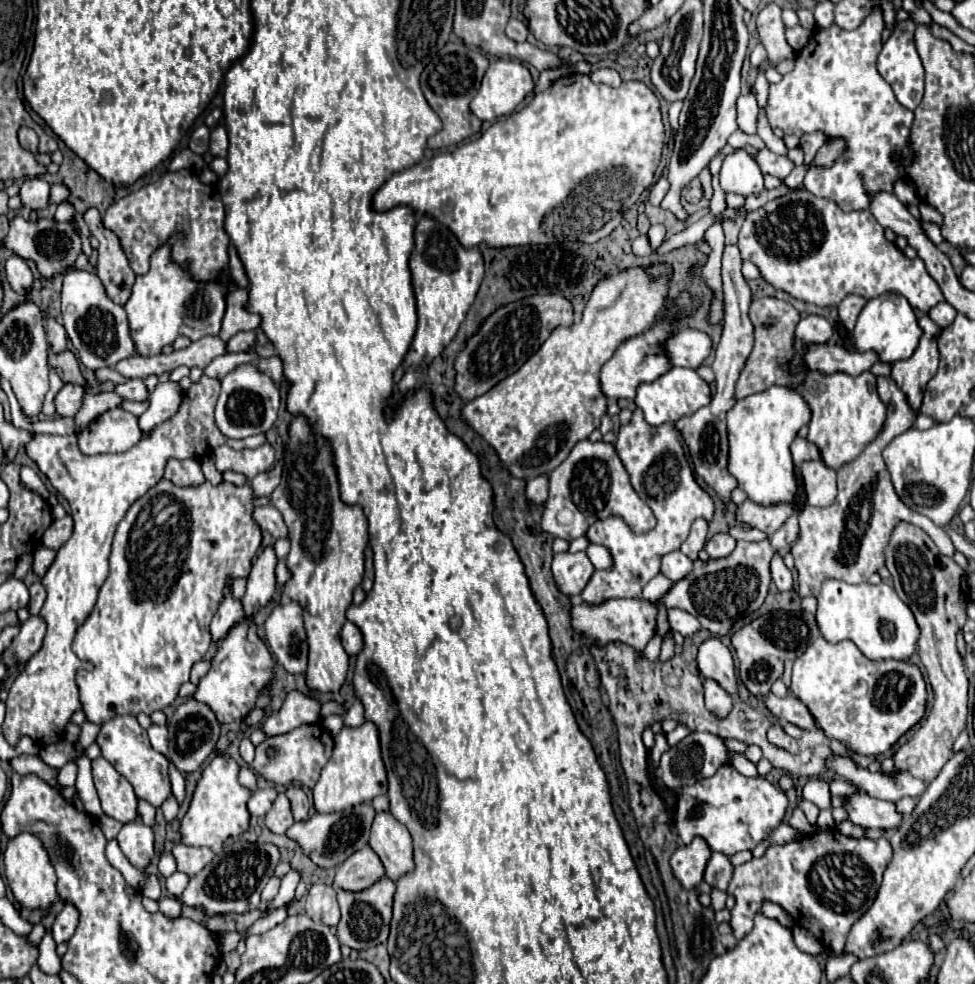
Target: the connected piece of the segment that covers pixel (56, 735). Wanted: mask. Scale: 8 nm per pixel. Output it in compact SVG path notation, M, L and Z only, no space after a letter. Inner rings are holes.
M202 374L202 378L198 382L192 382L190 388L184 392L182 402L178 412L168 418L166 422L154 426L152 430L144 432L144 438L134 444L130 450L122 452L122 454L98 454L98 456L84 456L78 450L76 444L76 436L52 436L52 434L34 434L34 438L26 444L26 452L28 456L38 464L40 472L48 476L50 484L58 490L58 494L62 494L68 504L70 504L70 514L74 518L74 534L70 536L70 540L56 552L56 560L52 562L52 566L48 568L46 576L42 578L42 584L46 588L46 602L40 610L40 618L44 618L44 622L48 624L46 628L46 636L44 636L44 644L38 650L38 654L34 654L26 666L20 670L18 678L14 680L12 688L8 690L8 700L6 700L6 720L2 724L2 734L11 746L16 746L22 736L30 736L32 740L44 740L44 744L52 744L62 740L64 736L64 726L68 724L70 716L80 710L80 700L78 700L78 686L74 682L76 670L86 668L90 670L92 664L82 662L74 650L72 650L72 642L74 642L74 632L84 624L86 616L92 612L96 598L98 598L98 590L104 584L106 576L108 576L108 556L110 556L110 544L112 544L112 536L116 530L116 524L124 518L126 510L140 498L144 496L154 484L158 484L164 476L164 468L166 468L166 460L170 458L204 458L208 454L208 450L214 450L222 444L226 444L226 436L222 436L222 432L216 428L214 424L214 404L220 392L220 380L218 378L208 378L206 374Z

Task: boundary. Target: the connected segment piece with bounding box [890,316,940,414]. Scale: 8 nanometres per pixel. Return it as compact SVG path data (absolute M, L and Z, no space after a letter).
M922 316L918 324L924 330L924 334L920 338L916 352L908 360L894 362L890 374L892 380L898 384L898 388L906 394L910 410L914 414L920 412L926 384L934 378L934 372L938 368L938 358L940 358L936 348L936 338L934 338L938 326L928 316Z

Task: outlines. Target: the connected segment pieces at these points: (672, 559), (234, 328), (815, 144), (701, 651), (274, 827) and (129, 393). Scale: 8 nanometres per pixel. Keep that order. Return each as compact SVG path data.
M674 550L666 556L662 556L662 574L666 578L670 578L672 582L682 580L690 570L692 570L692 560L686 554L682 554L680 550Z
M228 284L228 296L226 296L226 314L222 320L222 330L220 338L226 342L230 340L236 332L242 330L258 330L262 318L258 314L250 314L246 308L248 292L244 288L236 288Z
M814 132L810 136L802 136L800 138L800 148L804 152L804 164L810 166L816 158L816 152L820 150L820 146L826 142L826 136L822 132Z
M710 638L698 648L698 668L704 678L716 680L730 696L738 698L738 674L730 650L718 640Z
M280 792L278 798L274 800L274 804L272 804L270 812L266 814L264 822L266 822L268 830L274 832L274 834L284 834L294 824L292 812L290 812L290 802L288 802L284 792Z
M130 378L124 384L116 384L114 392L118 392L126 400L146 400L148 390L140 378Z

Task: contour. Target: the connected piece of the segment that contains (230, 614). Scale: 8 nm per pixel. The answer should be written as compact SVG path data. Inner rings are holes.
M232 578L226 580L226 588L224 588L224 600L222 604L218 606L214 618L212 618L212 624L210 624L210 632L212 632L212 640L218 640L222 636L228 634L228 630L242 622L246 618L244 614L244 608L242 608L242 600L234 598L232 596Z

